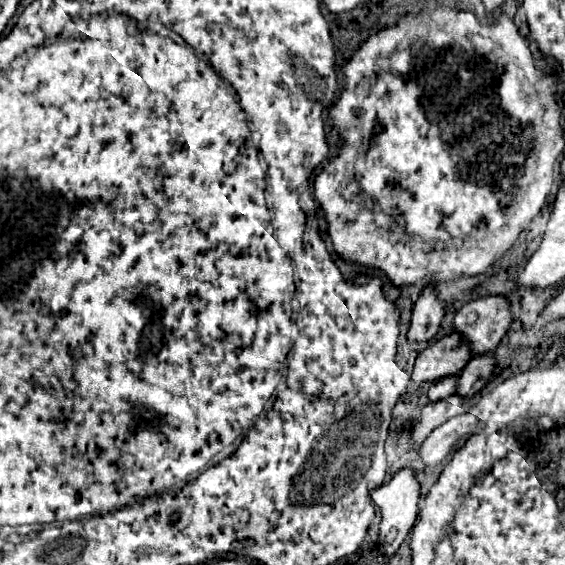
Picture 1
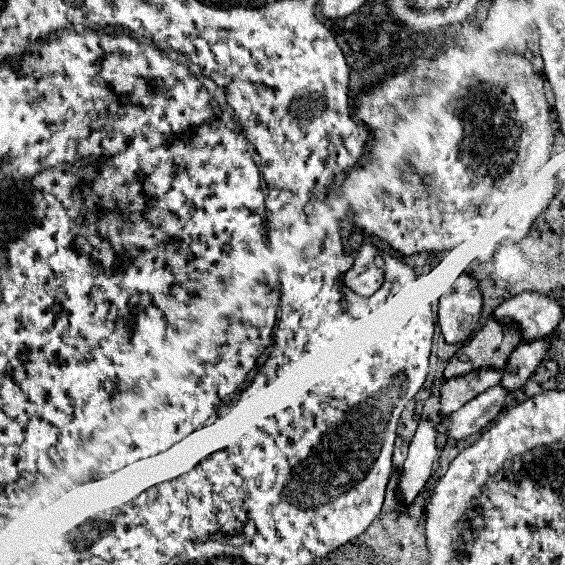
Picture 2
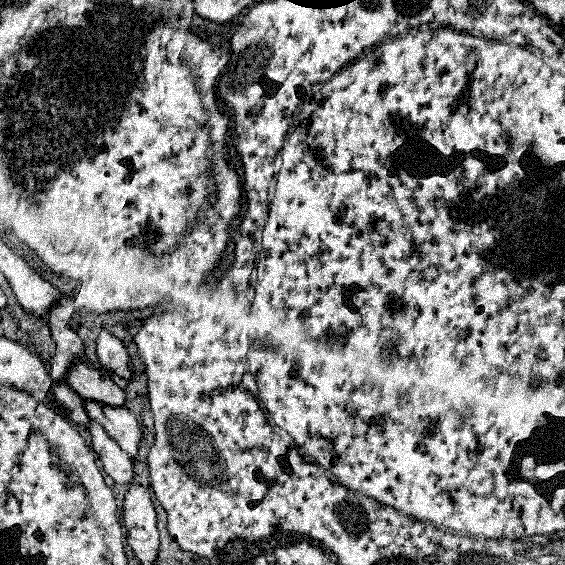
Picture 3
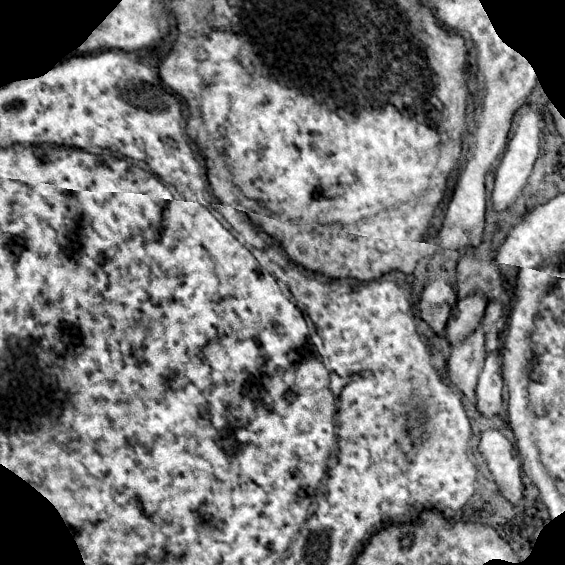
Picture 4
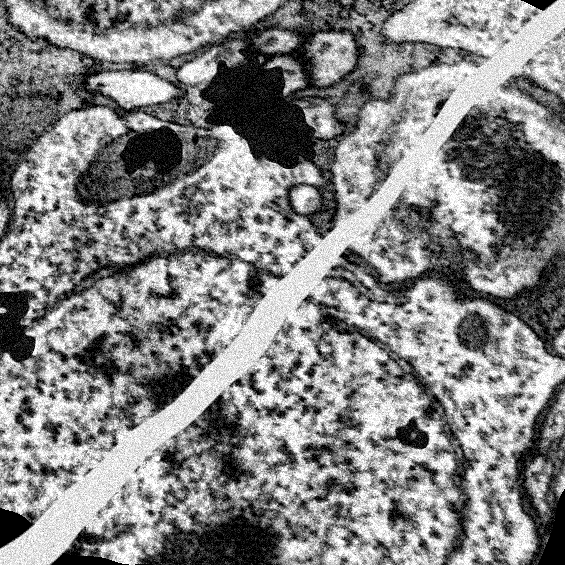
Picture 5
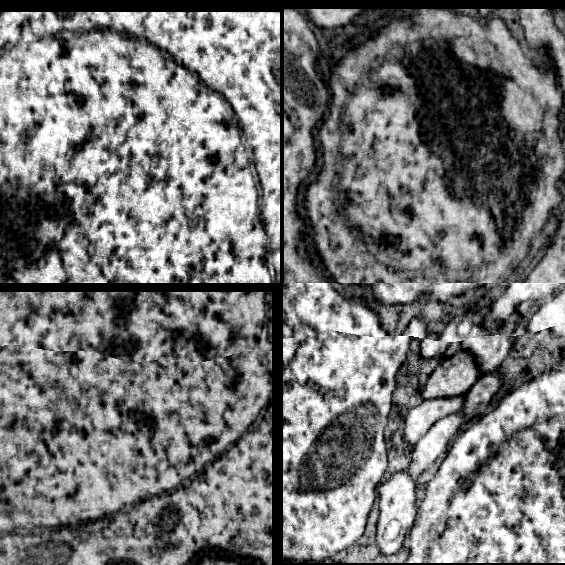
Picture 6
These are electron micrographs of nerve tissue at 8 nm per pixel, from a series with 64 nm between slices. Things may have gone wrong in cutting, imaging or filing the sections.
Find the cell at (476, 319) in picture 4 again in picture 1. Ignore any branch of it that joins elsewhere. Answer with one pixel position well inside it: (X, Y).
(446, 359)

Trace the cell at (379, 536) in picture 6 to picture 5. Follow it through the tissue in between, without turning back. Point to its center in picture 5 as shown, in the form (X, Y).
(129, 88)

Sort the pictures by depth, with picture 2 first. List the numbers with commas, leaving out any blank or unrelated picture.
2, 5, 1, 6, 3, 4

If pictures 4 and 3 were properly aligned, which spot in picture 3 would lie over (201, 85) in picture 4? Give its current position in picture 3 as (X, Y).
(200, 79)

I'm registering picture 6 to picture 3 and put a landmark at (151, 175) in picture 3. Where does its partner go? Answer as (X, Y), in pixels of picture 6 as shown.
(385, 184)

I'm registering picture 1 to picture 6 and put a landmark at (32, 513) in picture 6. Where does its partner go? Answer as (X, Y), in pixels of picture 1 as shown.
(39, 511)

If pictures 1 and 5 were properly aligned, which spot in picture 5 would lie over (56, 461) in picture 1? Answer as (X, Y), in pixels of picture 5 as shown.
(20, 417)

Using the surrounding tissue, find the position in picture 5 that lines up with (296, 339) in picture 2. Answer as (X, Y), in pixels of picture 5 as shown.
(215, 232)

